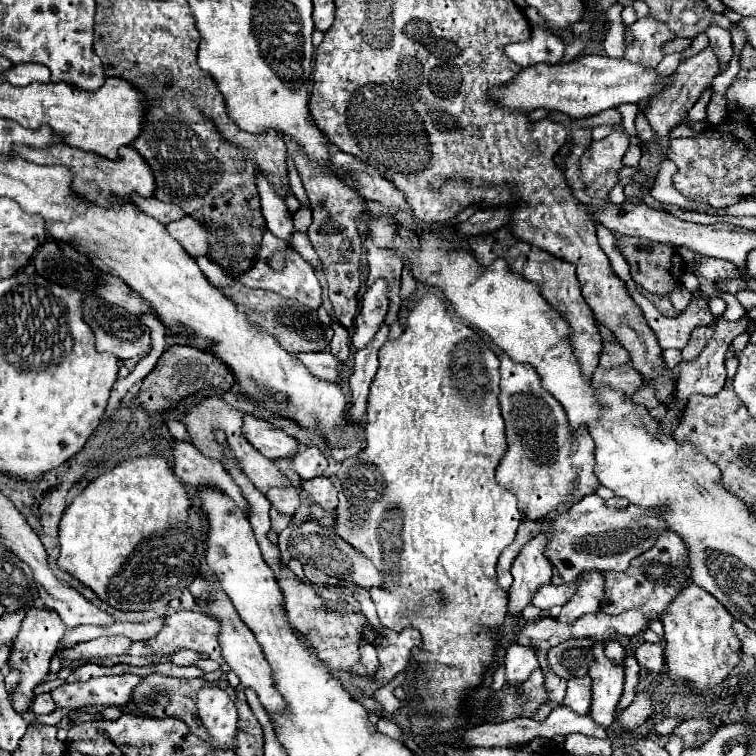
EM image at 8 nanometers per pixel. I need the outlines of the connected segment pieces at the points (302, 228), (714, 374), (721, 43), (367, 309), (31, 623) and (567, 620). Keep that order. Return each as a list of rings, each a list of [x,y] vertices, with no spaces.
[[[303,206],[303,208],[297,212],[297,216],[295,216],[293,220],[295,220],[295,230],[307,234],[309,226],[311,226],[312,223],[312,210]]]
[[[745,314],[743,318],[739,318],[737,322],[729,322],[725,320],[723,316],[717,316],[715,318],[715,324],[713,324],[713,336],[709,338],[709,342],[705,344],[703,352],[695,358],[695,360],[689,360],[689,362],[681,362],[679,364],[679,378],[677,378],[677,392],[675,392],[675,400],[677,400],[677,406],[667,410],[665,418],[661,420],[661,428],[665,432],[671,434],[671,424],[675,418],[679,418],[679,414],[683,412],[687,400],[691,394],[705,394],[705,396],[711,396],[711,394],[717,394],[721,392],[723,384],[725,384],[725,352],[731,344],[731,340],[737,336],[737,334],[743,334],[747,330],[747,324],[749,324],[749,316]]]
[[[711,26],[707,30],[707,36],[709,36],[709,42],[711,42],[713,52],[719,58],[719,74],[723,74],[727,70],[727,66],[729,66],[729,60],[733,58],[731,32],[729,30],[723,30],[723,28],[717,28],[717,26]]]
[[[377,280],[363,296],[361,312],[355,318],[355,332],[353,332],[353,346],[357,350],[365,348],[373,336],[379,332],[383,318],[387,314],[387,286],[385,280]]]
[[[33,608],[25,614],[21,630],[11,646],[11,656],[9,656],[9,666],[21,672],[21,678],[17,682],[17,688],[13,692],[13,708],[15,712],[27,712],[29,702],[33,698],[33,688],[47,676],[49,672],[49,662],[51,656],[59,650],[59,642],[65,636],[67,626],[61,622],[61,618],[53,610],[43,610],[43,608]]]
[[[597,570],[583,572],[583,580],[579,582],[577,594],[563,606],[563,610],[555,620],[563,624],[573,624],[583,614],[597,612],[601,594],[603,594],[603,574]]]

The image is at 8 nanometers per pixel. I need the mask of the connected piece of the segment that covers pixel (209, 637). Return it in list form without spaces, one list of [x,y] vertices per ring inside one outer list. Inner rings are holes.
[[[199,610],[193,612],[173,612],[165,616],[167,624],[161,634],[147,642],[151,654],[147,654],[147,664],[159,664],[155,656],[173,656],[175,652],[189,648],[195,652],[207,654],[211,660],[223,664],[221,650],[219,650],[219,626],[213,618],[201,614]]]

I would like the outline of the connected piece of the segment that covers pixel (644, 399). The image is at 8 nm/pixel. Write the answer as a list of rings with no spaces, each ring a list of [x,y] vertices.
[[[645,384],[637,394],[633,394],[633,400],[635,400],[637,404],[647,406],[649,410],[653,410],[653,408],[657,408],[657,406],[659,406],[659,404],[657,404],[657,398],[655,398],[655,390],[653,390],[653,388],[649,388],[647,384]]]

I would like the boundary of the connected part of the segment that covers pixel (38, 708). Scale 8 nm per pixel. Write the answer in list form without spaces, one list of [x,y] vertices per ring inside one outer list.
[[[39,694],[39,696],[35,696],[35,700],[33,700],[33,712],[35,714],[49,714],[49,712],[53,712],[57,706],[53,706],[53,698],[51,698],[51,694]]]

